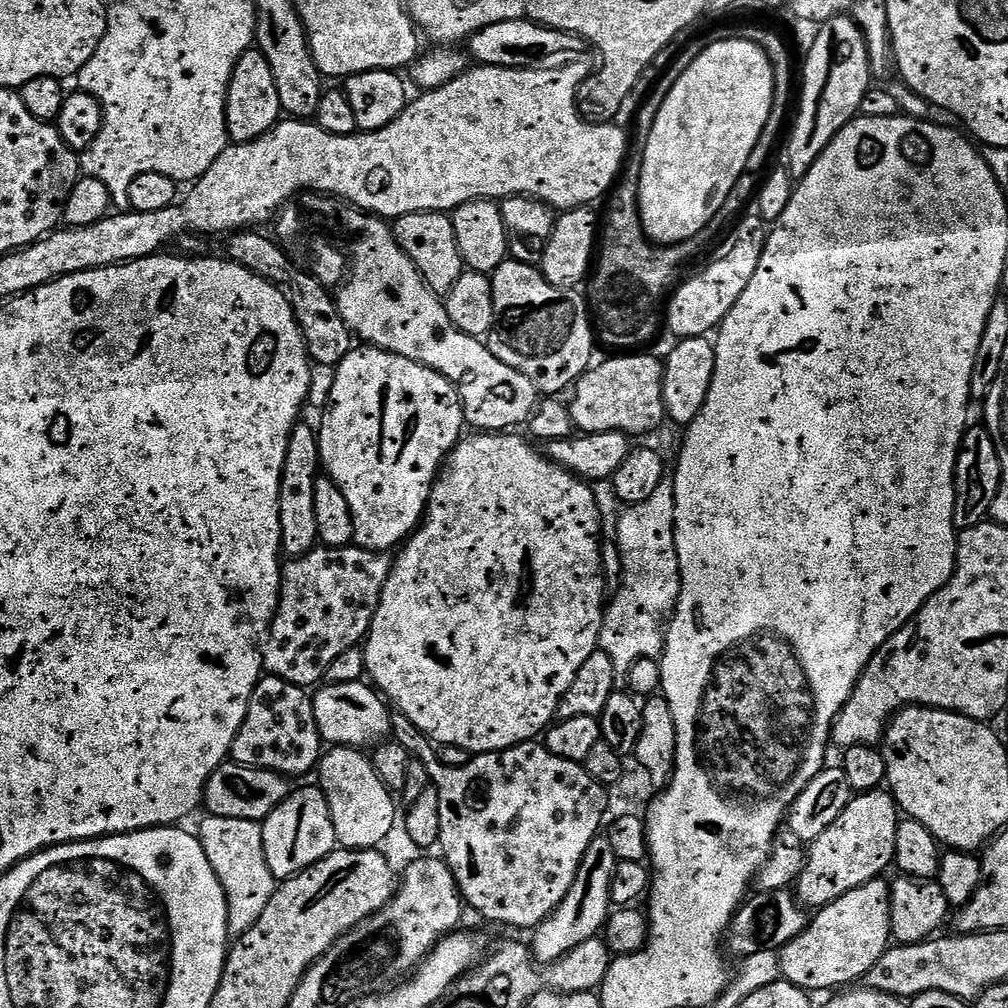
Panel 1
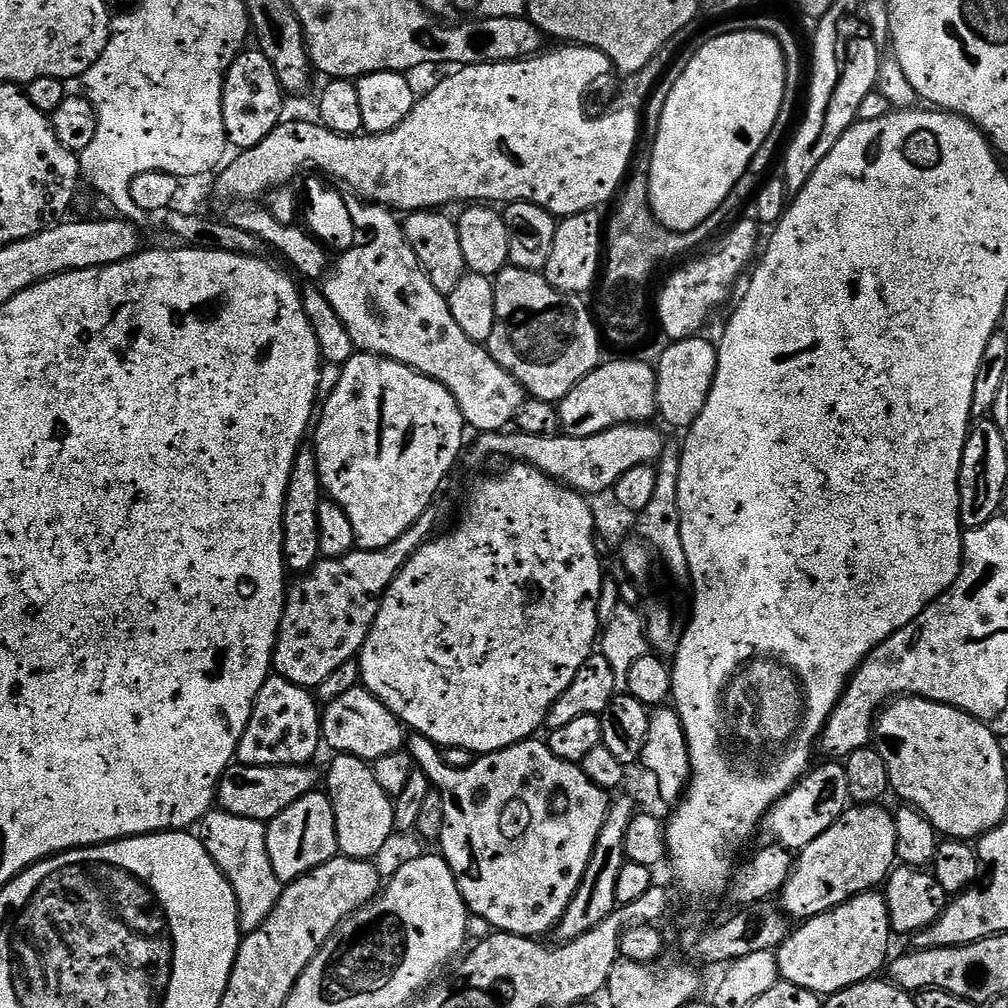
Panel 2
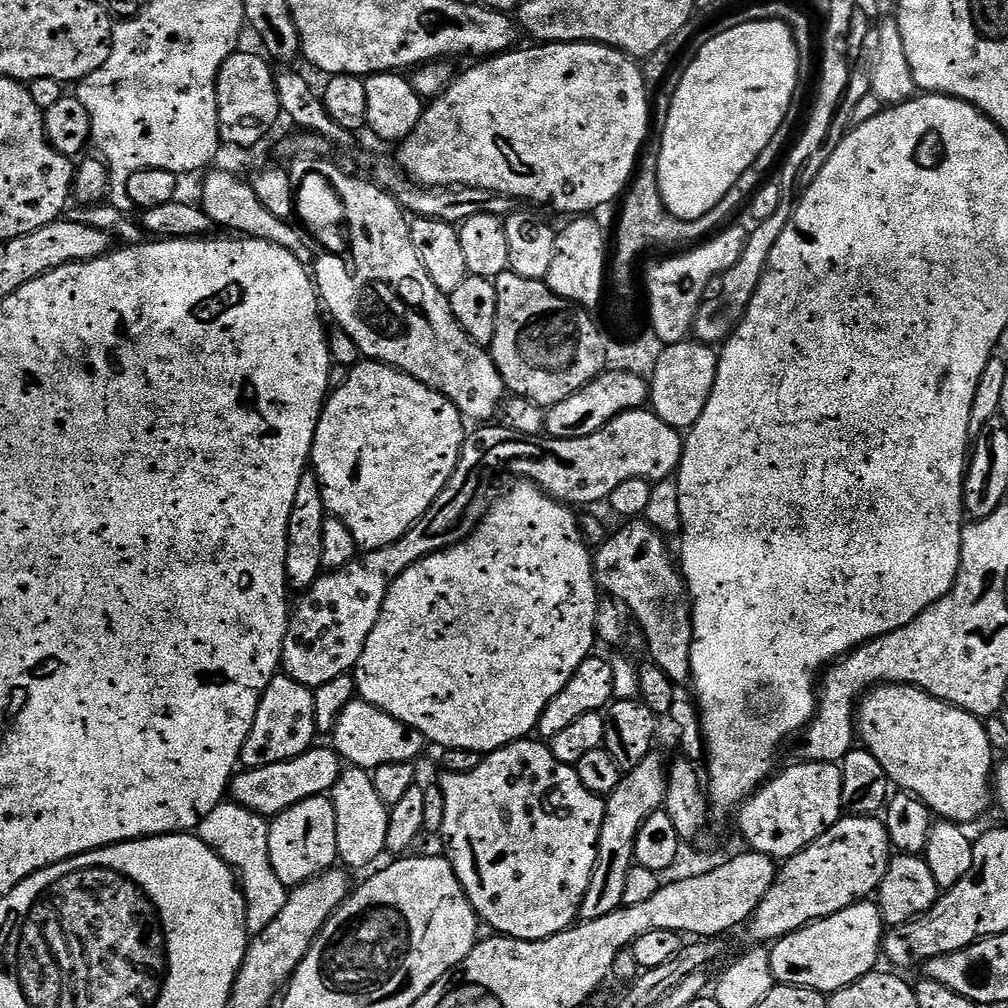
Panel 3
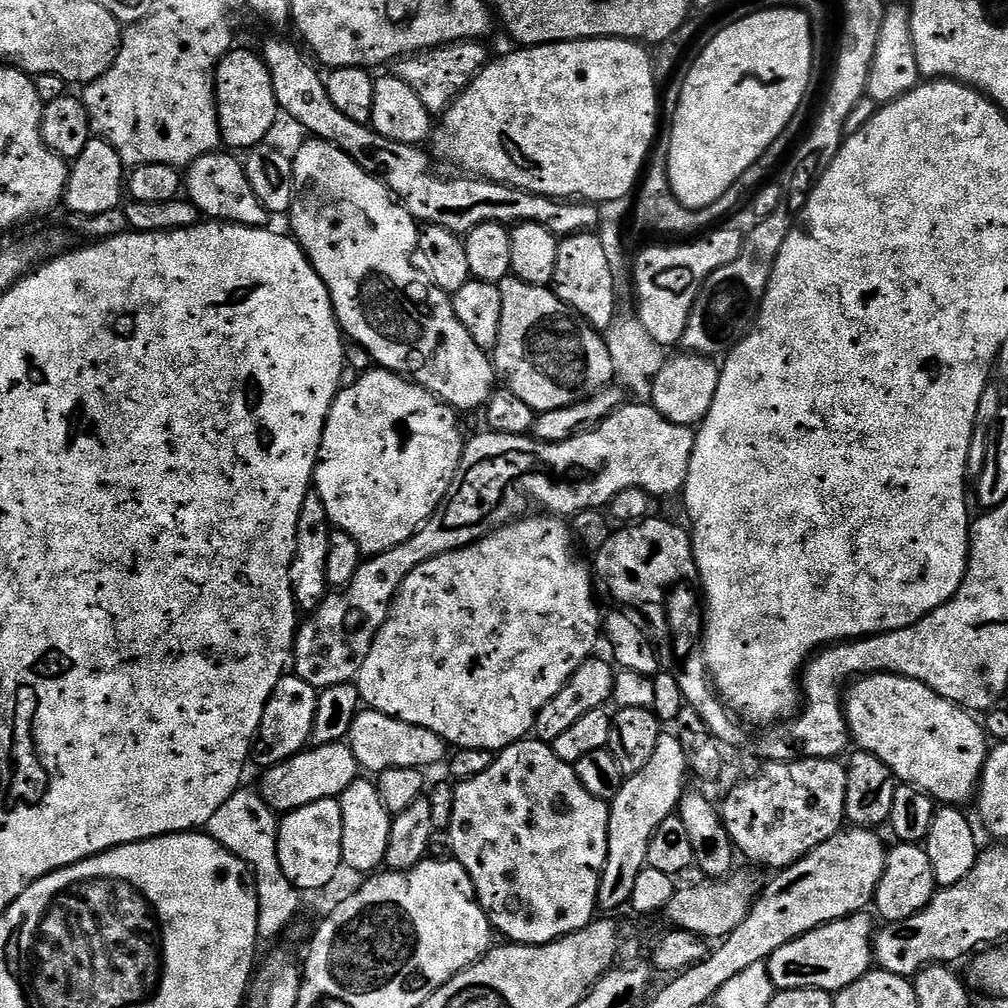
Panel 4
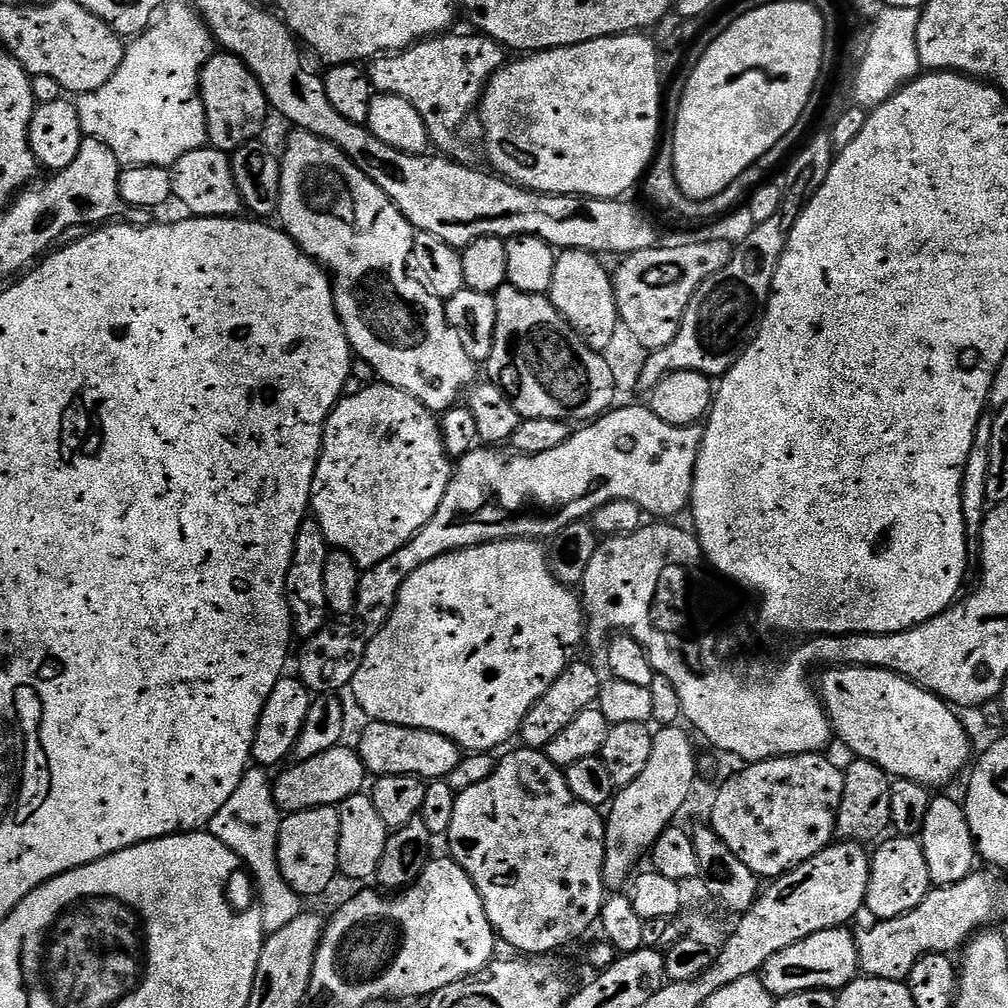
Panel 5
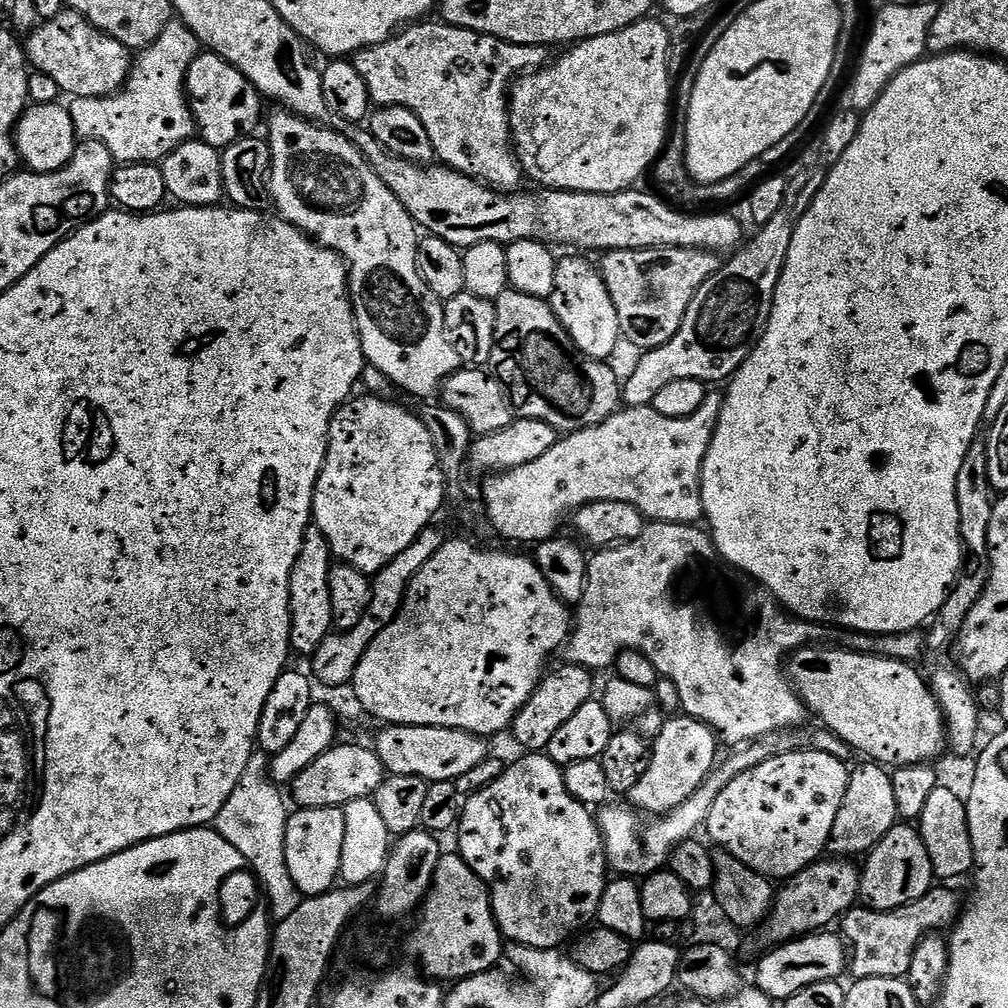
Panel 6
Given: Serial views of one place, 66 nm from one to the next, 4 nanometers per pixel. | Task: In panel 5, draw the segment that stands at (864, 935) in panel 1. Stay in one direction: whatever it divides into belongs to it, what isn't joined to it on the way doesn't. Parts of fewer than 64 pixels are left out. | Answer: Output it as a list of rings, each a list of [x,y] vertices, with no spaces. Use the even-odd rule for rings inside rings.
[[[847,927],[822,930],[818,934],[810,934],[810,938],[794,942],[794,946],[786,946],[786,950],[778,950],[778,954],[771,956],[762,969],[762,979],[764,985],[772,991],[773,997],[815,988],[839,990],[857,979],[860,959],[855,935],[848,931]]]

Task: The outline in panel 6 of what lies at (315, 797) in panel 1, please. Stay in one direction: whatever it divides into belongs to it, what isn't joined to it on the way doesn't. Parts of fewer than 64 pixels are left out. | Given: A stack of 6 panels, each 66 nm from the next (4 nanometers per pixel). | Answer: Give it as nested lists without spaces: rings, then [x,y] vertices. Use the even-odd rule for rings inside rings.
[[[301,808],[293,811],[286,826],[286,867],[301,897],[332,891],[340,875],[342,838],[346,838],[343,808]]]

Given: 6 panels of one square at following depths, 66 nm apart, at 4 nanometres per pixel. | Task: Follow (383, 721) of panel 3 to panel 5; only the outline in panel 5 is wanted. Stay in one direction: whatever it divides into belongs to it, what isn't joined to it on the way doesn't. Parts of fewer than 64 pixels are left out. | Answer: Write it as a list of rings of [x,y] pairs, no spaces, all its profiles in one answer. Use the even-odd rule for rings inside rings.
[[[381,720],[365,723],[360,736],[358,751],[365,769],[373,777],[386,774],[414,774],[423,776],[425,781],[443,780],[450,770],[458,766],[462,749],[450,737],[421,728],[407,728],[397,724],[387,724]]]

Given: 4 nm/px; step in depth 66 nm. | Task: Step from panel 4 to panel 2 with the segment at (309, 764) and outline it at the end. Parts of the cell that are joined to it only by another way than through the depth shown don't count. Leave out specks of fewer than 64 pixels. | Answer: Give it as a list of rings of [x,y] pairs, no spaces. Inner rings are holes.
[[[233,763],[222,774],[216,787],[215,803],[219,811],[238,814],[238,818],[254,818],[265,822],[272,820],[286,806],[294,806],[298,798],[317,791],[315,767],[302,764],[283,764],[282,766],[250,766]]]

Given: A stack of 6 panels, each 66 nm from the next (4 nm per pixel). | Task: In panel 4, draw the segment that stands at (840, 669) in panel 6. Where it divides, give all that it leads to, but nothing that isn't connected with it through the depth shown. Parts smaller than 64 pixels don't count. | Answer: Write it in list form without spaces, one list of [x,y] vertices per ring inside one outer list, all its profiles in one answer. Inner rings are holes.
[[[888,672],[859,677],[847,689],[843,701],[844,716],[848,719],[848,731],[855,747],[886,762],[900,784],[913,784],[944,806],[964,806],[971,796],[973,799],[977,795],[984,761],[990,751],[990,740],[981,721],[967,708],[942,698],[922,682],[905,676],[892,676]]]

